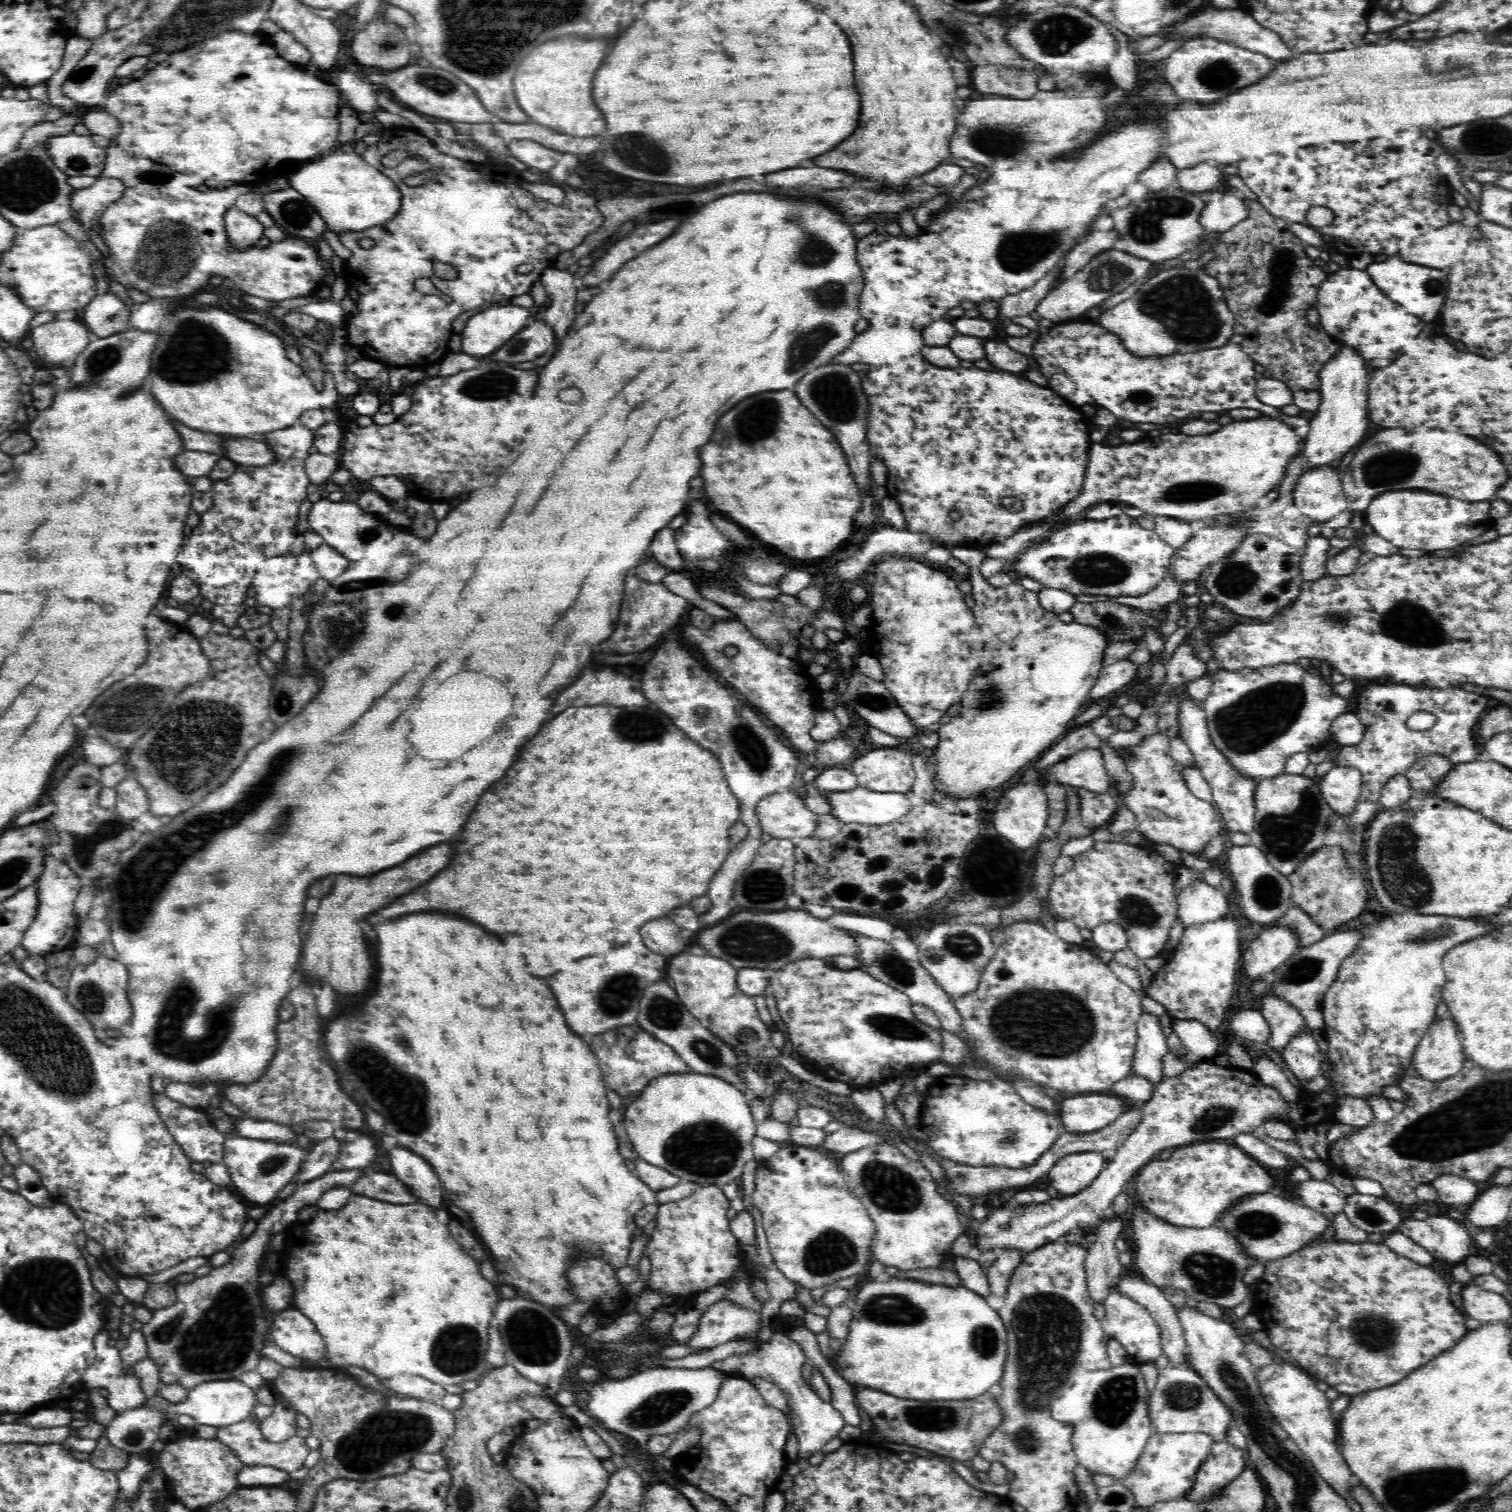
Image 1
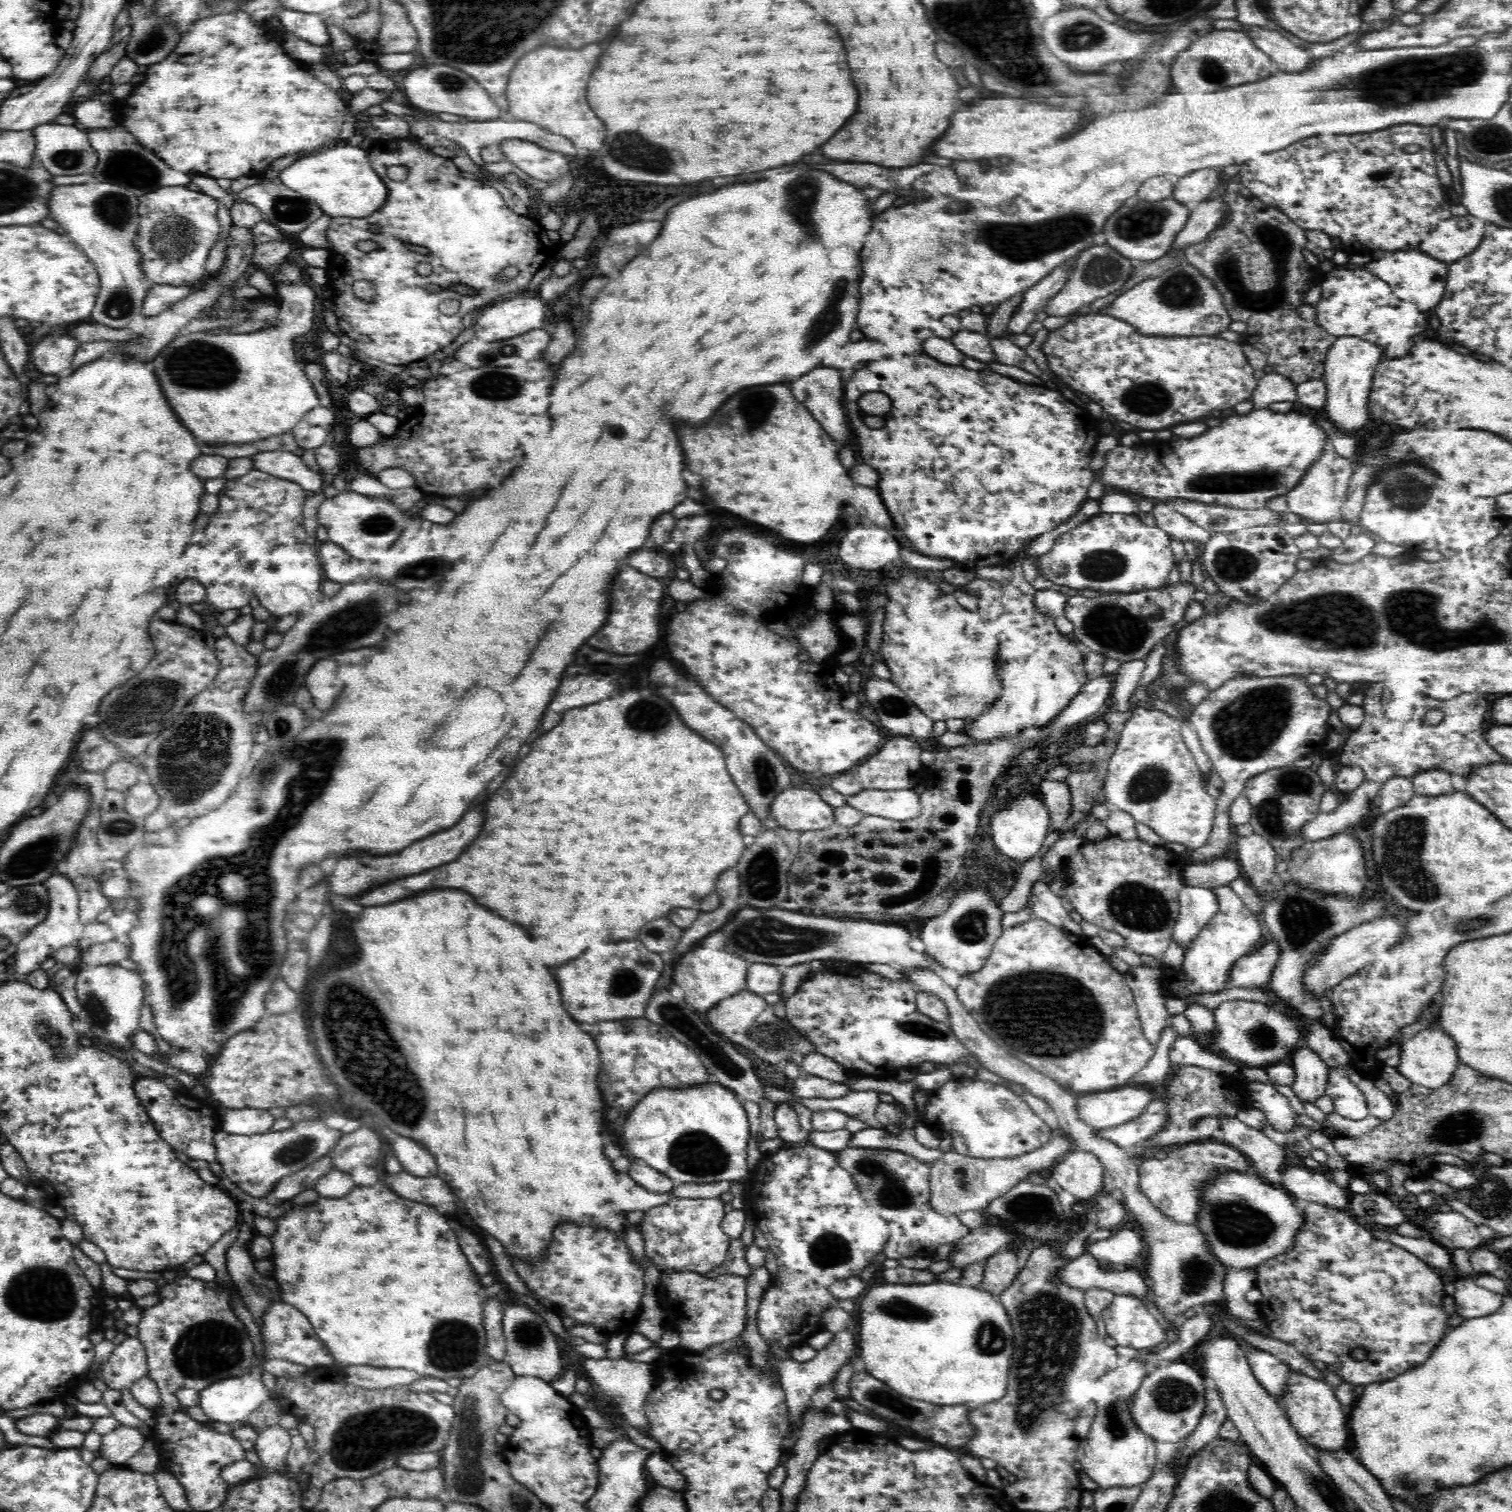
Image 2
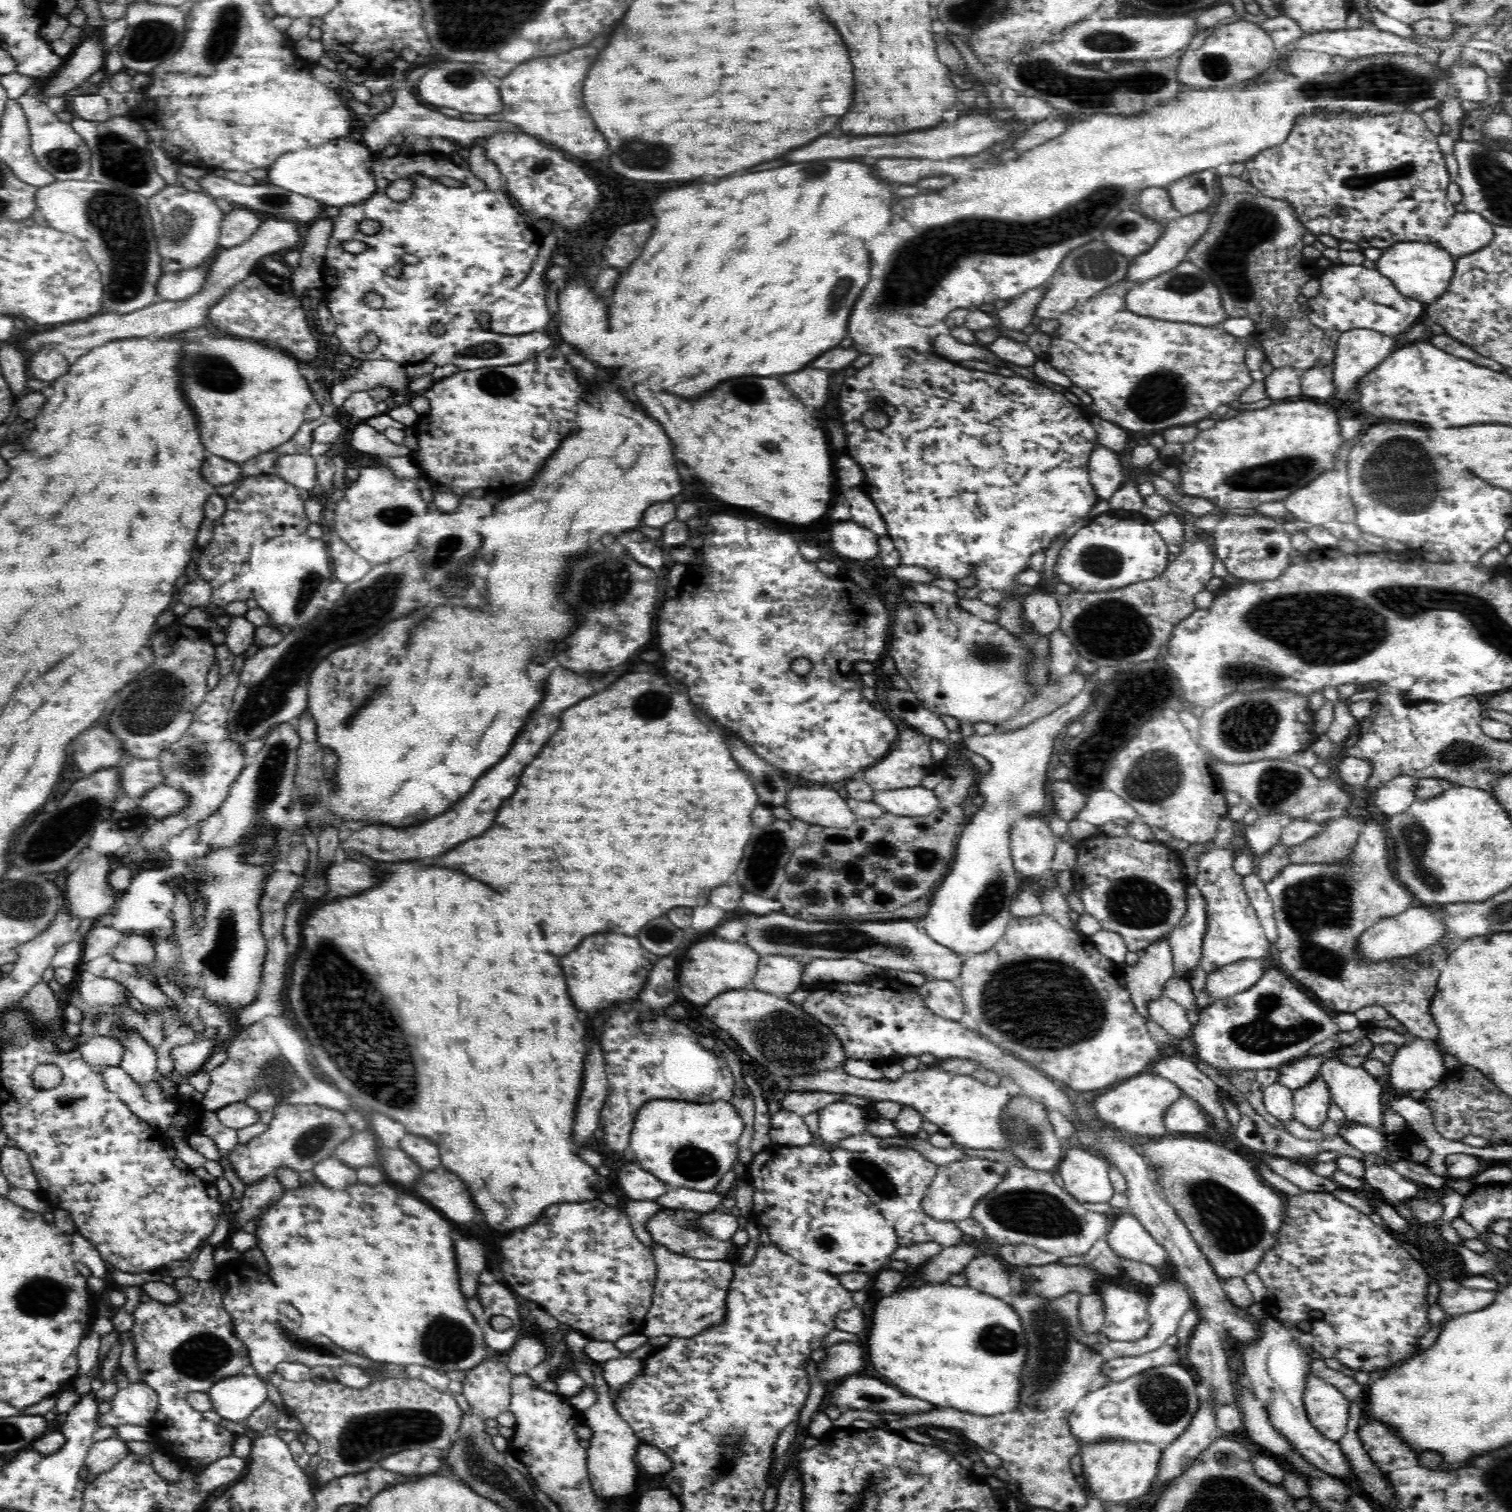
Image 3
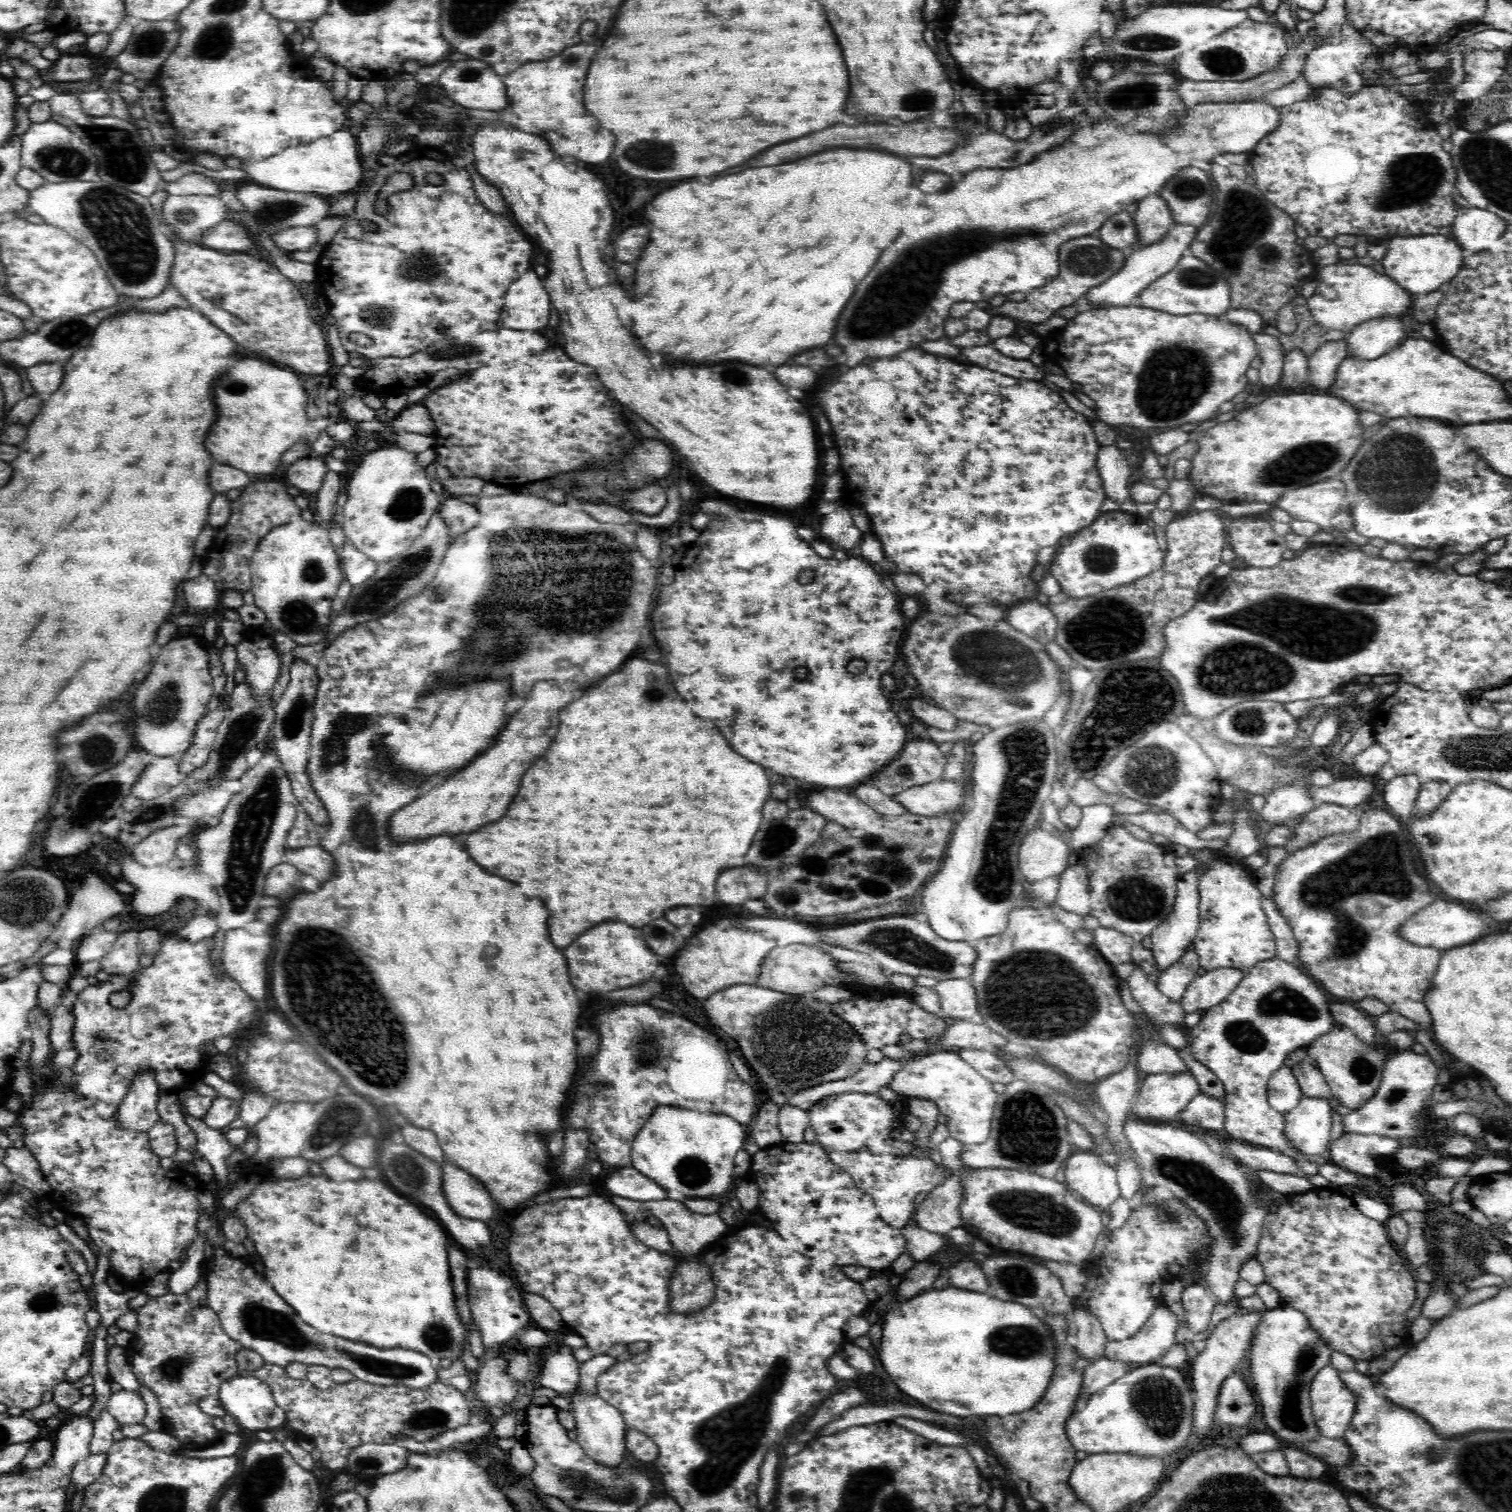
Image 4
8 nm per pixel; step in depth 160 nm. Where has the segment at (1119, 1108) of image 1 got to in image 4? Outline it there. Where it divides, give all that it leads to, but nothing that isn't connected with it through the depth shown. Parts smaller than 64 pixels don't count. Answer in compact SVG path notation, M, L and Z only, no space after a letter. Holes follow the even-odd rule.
M1190 1071L1179 1073L1158 1073L1147 1074L1140 1082L1134 1104L1130 1106L1129 1115L1134 1115L1136 1119L1144 1119L1150 1122L1166 1122L1175 1124L1182 1110L1188 1106L1190 1100L1200 1094L1196 1077Z

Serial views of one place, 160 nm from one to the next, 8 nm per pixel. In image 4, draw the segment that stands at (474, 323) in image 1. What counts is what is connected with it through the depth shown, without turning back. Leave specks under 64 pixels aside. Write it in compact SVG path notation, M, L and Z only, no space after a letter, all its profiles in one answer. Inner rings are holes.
M534 272L515 278L506 291L502 315L504 324L514 330L540 330L550 318L550 296Z

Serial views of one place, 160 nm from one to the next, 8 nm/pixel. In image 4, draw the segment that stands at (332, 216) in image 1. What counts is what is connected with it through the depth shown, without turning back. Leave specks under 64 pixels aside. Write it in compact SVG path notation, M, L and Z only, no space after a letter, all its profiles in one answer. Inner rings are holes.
M340 129L332 136L290 146L280 154L274 154L274 158L244 161L240 169L248 174L248 180L252 180L253 183L280 190L312 192L332 197L334 194L342 196L356 189L362 181L365 164L359 153L357 137Z

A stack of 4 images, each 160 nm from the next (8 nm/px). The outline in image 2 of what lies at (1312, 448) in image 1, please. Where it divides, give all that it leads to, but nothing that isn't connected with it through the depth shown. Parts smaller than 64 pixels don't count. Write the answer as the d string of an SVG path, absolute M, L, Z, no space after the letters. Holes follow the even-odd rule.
M1337 337L1325 360L1323 381L1327 385L1326 412L1340 431L1352 434L1368 422L1368 400L1378 363L1384 358L1382 348L1360 337Z

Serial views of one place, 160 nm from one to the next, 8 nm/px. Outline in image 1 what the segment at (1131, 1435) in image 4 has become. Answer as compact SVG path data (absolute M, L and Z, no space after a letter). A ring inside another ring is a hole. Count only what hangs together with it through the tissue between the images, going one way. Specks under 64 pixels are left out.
M1168 1365L1159 1370L1158 1382L1149 1392L1149 1419L1154 1432L1160 1434L1208 1433L1214 1440L1223 1440L1227 1430L1234 1429L1232 1411L1208 1386L1206 1380L1188 1366Z

